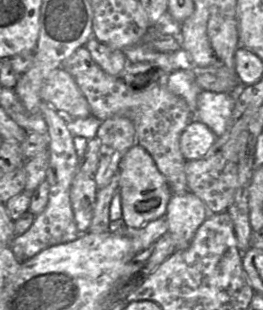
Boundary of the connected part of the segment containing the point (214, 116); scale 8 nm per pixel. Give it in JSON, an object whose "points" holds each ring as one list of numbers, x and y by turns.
{"points":[[202,90,197,97,195,119,220,137,226,130,235,105,235,93]]}

